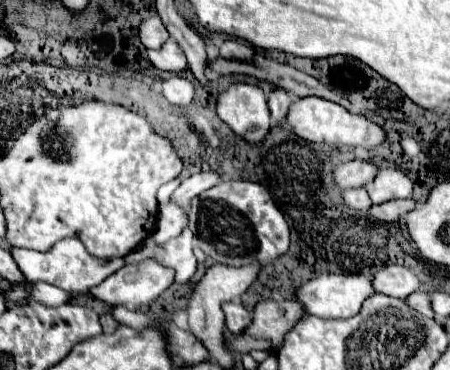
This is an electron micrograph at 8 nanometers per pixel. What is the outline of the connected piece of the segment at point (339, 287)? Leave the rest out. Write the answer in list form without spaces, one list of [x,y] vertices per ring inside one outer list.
[[[321,274],[297,290],[297,298],[305,306],[307,314],[321,318],[351,318],[361,310],[361,304],[371,294],[375,294],[373,284],[363,274]]]

